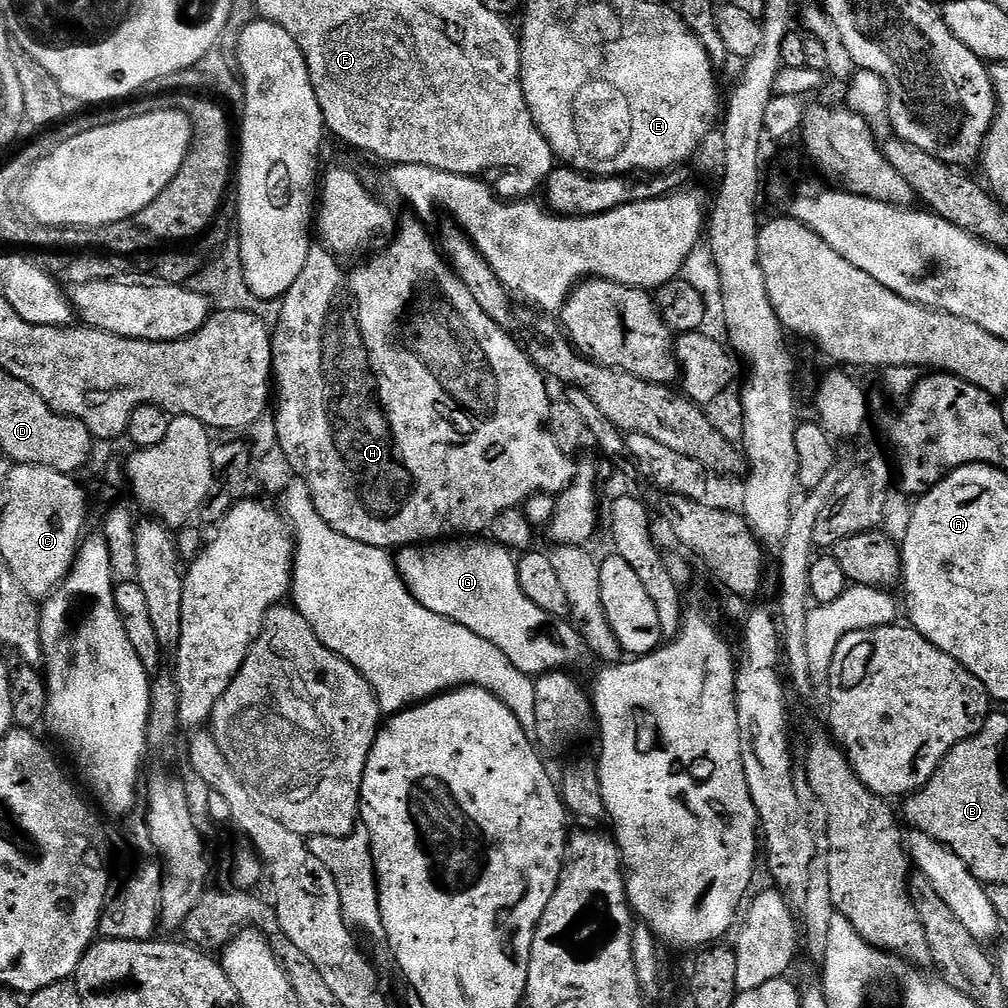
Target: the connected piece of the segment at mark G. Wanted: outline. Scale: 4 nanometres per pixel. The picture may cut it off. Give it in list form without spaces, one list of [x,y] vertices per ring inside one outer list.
[[[449,538],[443,542],[409,544],[399,549],[394,559],[404,585],[418,603],[426,606],[426,610],[458,622],[466,626],[466,630],[474,630],[474,634],[498,646],[498,650],[502,650],[502,654],[506,654],[506,658],[528,676],[535,678],[549,670],[567,669],[571,656],[585,655],[584,639],[567,619],[553,618],[526,598],[522,586],[518,586],[517,557],[501,544],[494,544],[488,538]]]

